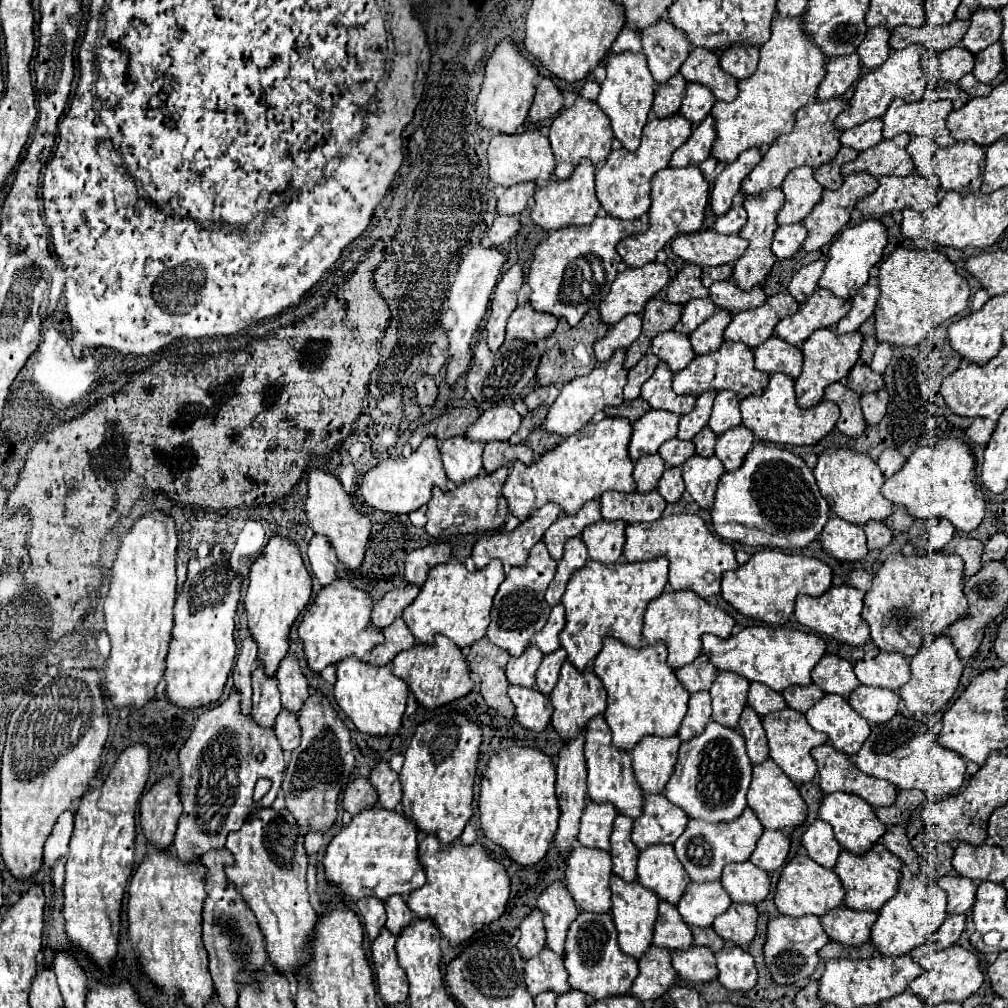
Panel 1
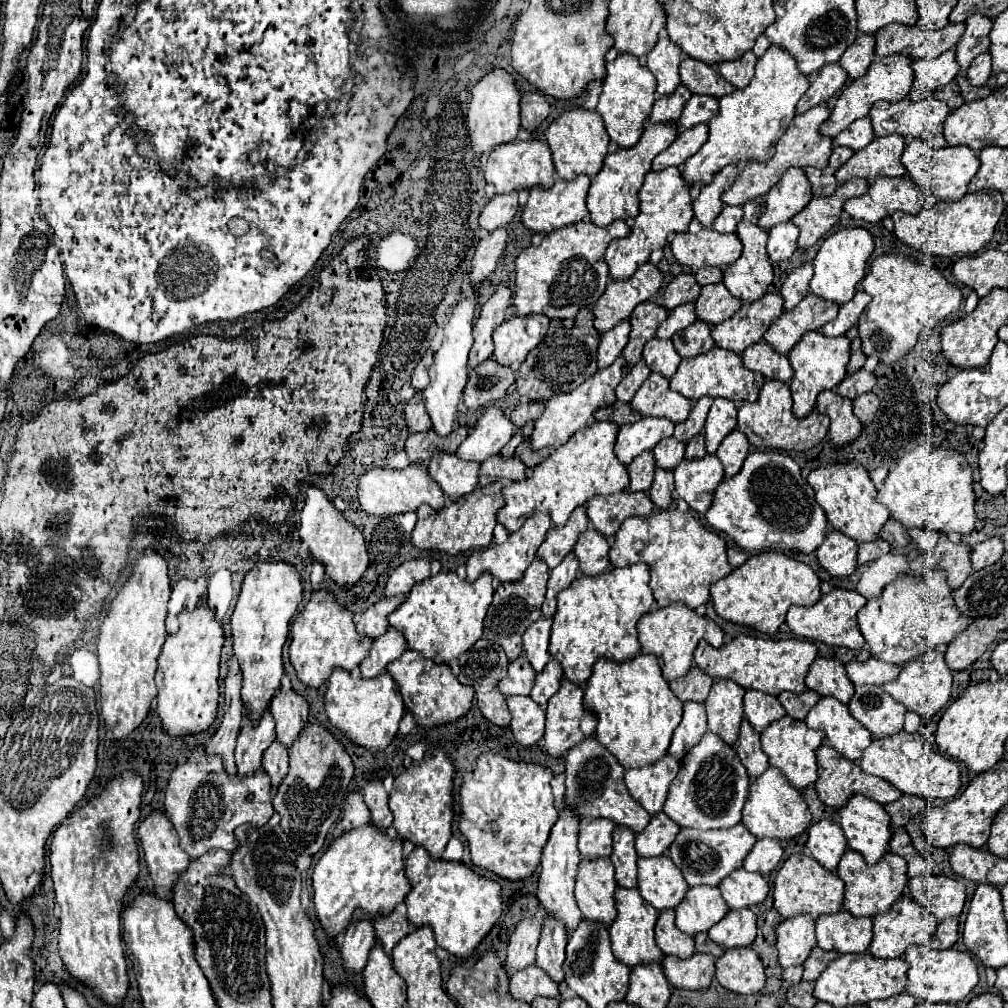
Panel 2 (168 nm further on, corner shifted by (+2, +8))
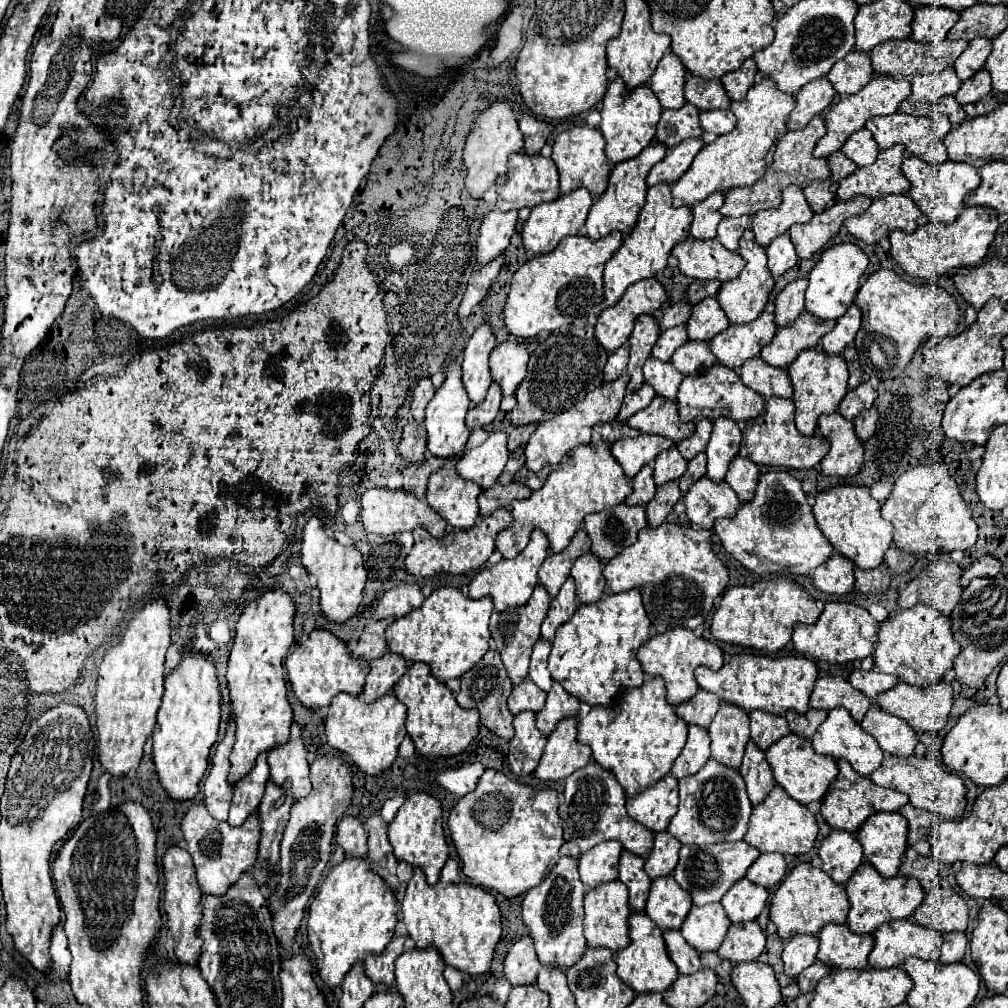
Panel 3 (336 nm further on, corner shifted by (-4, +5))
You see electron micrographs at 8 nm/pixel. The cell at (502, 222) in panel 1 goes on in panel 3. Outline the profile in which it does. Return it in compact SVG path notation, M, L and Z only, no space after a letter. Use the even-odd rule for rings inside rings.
M498 256L496 260L492 260L492 264L486 264L484 268L478 268L472 274L472 278L468 282L468 288L466 288L466 294L464 294L464 298L458 306L458 320L460 322L468 320L468 316L472 314L472 308L476 304L480 304L480 300L486 296L492 280L498 276L502 264L504 264L504 256Z

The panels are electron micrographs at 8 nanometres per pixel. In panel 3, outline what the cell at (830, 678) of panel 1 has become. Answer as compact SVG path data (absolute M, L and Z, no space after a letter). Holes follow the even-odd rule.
M822 676L816 680L812 696L810 696L810 706L814 710L834 710L834 708L846 708L856 722L862 722L870 708L872 700L860 690L852 688L848 680L840 676Z

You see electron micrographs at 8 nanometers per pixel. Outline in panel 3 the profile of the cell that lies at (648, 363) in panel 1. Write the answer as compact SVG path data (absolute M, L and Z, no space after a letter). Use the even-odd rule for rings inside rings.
M644 384L640 388L640 392L626 392L626 398L624 398L624 404L620 408L620 414L616 416L616 420L620 422L626 422L630 416L634 416L636 412L644 410L652 398L656 396L656 392L652 392L652 388L648 388L648 384Z

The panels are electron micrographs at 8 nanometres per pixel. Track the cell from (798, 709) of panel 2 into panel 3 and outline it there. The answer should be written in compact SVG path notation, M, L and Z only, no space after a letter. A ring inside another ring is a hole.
M812 708L804 716L796 716L796 712L788 712L788 728L792 734L810 740L816 734L816 728L826 720L826 712L812 712Z

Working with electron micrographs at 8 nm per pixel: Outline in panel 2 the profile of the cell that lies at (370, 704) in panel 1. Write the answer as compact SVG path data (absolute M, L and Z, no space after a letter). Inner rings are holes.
M336 667L328 679L324 709L332 725L344 731L346 737L370 751L378 751L388 747L396 737L398 723L404 713L404 701L400 697L396 681L386 671L382 671L374 679L364 679L360 675L354 675L352 671Z

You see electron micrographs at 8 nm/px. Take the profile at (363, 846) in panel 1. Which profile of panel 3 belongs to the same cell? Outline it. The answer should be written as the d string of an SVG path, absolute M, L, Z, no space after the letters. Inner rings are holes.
M346 858L324 878L320 892L308 908L308 946L314 954L314 968L322 982L336 990L354 964L370 954L382 954L394 936L398 898L384 888L384 882L370 872L368 860Z

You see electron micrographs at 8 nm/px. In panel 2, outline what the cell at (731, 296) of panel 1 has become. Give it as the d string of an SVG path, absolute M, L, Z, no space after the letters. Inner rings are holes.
M714 283L702 287L702 293L696 301L696 315L700 321L718 325L730 319L742 307L742 299L730 295L724 283Z

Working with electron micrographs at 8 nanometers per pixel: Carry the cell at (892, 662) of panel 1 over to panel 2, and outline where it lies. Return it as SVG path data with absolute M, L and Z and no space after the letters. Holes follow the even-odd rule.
M870 657L868 661L850 661L846 663L848 677L854 685L884 685L886 681L892 681L898 677L900 667L894 663L884 663L880 659Z

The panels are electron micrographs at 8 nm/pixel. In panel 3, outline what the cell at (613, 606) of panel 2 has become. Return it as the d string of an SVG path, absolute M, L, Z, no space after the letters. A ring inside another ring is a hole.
M636 592L604 596L596 604L580 606L572 620L556 632L548 670L570 696L590 706L612 706L626 688L640 688L644 672L636 660L638 648L650 638L650 624Z

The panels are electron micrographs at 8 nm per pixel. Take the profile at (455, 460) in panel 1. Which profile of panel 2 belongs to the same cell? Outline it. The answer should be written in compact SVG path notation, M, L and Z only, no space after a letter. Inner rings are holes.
M446 451L434 453L428 465L434 481L438 481L442 491L450 495L452 501L476 489L478 467L480 465L476 461L464 461L456 453L446 453Z

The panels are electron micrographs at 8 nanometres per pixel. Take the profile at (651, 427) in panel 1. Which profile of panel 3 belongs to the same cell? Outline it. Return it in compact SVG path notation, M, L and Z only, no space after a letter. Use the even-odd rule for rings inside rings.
M636 436L628 440L618 440L610 444L610 452L614 460L622 466L624 474L632 478L636 472L640 472L642 466L650 464L662 450L668 450L672 442L660 438L660 436Z

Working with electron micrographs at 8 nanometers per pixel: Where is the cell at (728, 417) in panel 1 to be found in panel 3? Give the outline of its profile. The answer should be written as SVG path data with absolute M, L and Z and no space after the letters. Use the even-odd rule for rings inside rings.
M716 420L710 442L706 446L708 456L708 472L706 478L714 482L722 482L730 462L736 458L740 450L742 432L732 420Z

